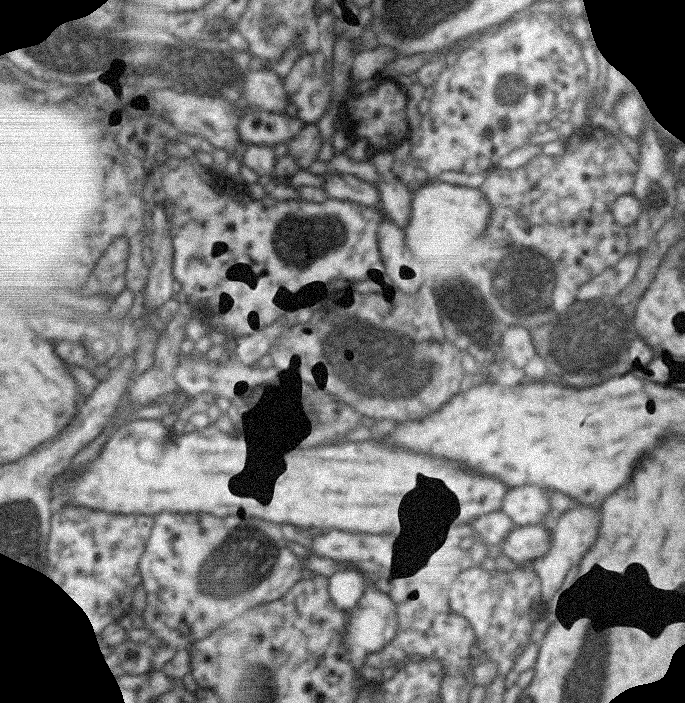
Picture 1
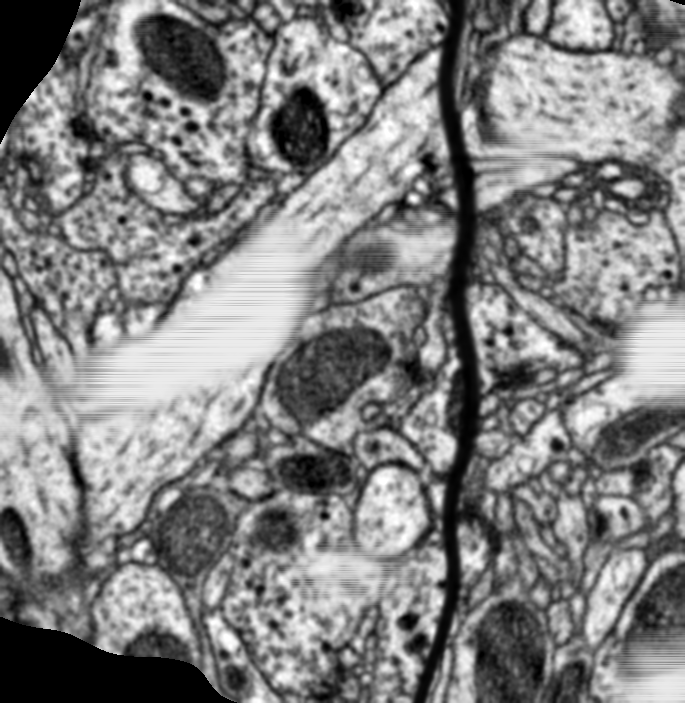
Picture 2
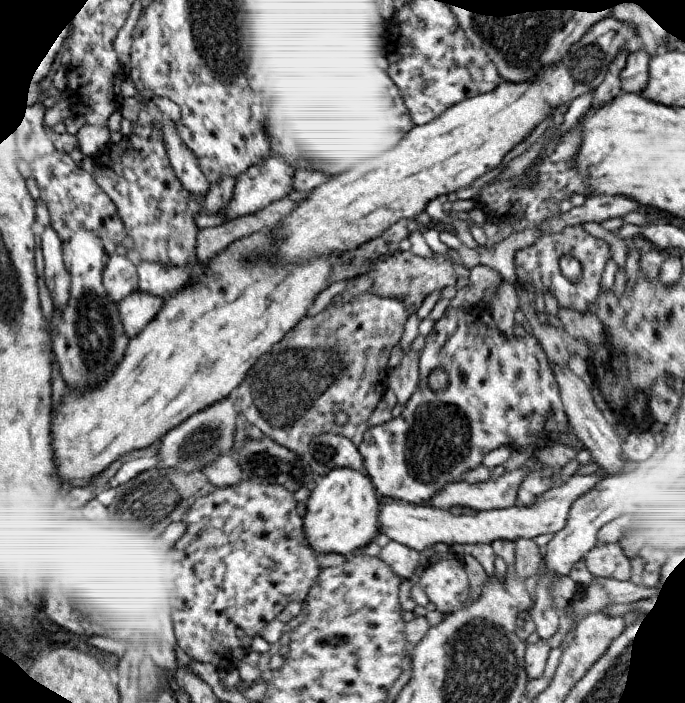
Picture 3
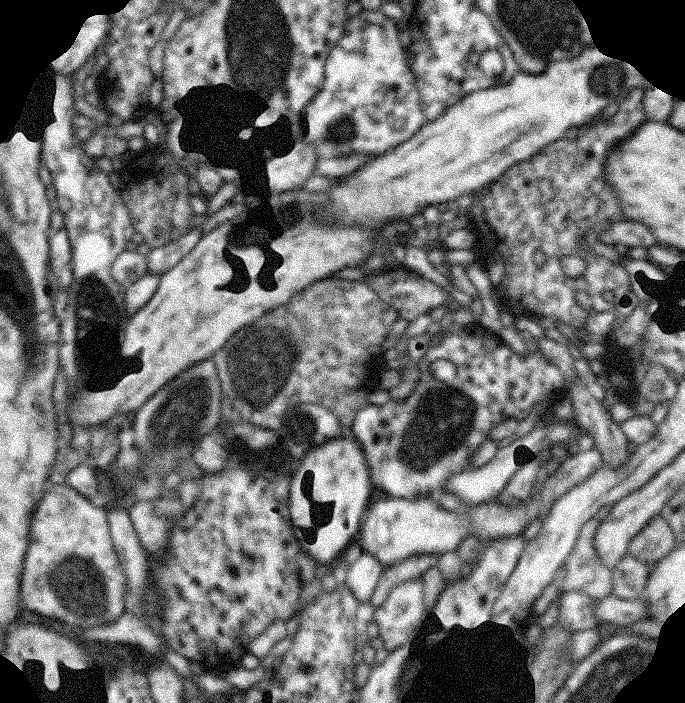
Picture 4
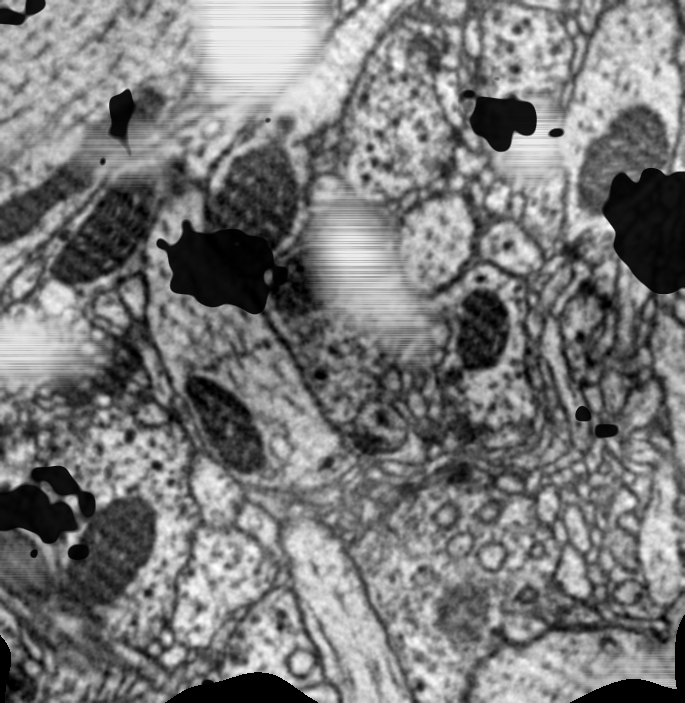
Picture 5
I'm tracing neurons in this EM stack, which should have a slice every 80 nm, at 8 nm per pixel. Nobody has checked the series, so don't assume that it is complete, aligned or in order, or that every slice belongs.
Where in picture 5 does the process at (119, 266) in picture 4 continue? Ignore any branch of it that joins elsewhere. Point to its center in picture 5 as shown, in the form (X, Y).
(108, 305)

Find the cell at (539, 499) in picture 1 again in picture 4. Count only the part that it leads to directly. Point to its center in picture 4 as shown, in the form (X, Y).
(137, 296)

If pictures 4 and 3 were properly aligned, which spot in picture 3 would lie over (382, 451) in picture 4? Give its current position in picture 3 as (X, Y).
(393, 472)

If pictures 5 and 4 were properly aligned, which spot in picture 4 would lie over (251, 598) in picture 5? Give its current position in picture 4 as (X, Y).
(410, 86)

